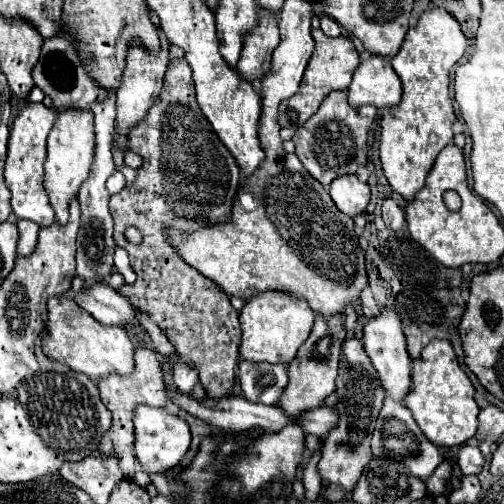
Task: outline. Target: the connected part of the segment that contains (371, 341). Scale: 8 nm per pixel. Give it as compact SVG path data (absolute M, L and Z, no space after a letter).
M382 311L364 325L364 351L370 357L370 361L374 363L374 369L378 373L378 379L382 381L382 389L384 389L386 397L394 399L396 403L402 403L412 389L412 373L410 373L412 359L406 351L402 325L400 325L400 319L396 313Z

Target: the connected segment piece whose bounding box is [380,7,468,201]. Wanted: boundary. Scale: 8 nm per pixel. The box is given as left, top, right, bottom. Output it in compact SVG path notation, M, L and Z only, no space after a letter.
M442 7L424 11L414 27L408 29L402 49L392 59L392 67L402 81L402 101L382 111L380 161L384 175L394 191L406 201L412 199L426 181L440 149L452 143L452 125L456 113L450 99L450 67L464 55L468 39L460 23Z

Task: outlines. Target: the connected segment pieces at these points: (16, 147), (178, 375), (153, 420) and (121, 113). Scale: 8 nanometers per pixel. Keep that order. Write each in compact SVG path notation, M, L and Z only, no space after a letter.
M28 103L16 117L8 141L6 159L6 185L12 193L12 211L18 219L30 219L40 227L54 223L54 209L44 189L44 159L46 159L46 137L54 127L58 113L44 103Z
M180 359L172 361L172 371L174 371L174 383L182 393L190 393L194 385L198 383L198 373L194 367L182 363Z
M138 407L136 415L134 415L134 451L136 451L136 459L142 467L142 471L146 473L156 473L156 475L166 475L170 469L174 469L176 465L180 465L180 461L184 459L188 447L190 447L190 427L186 421L182 421L180 417L170 415L164 409L152 409L152 407Z
M166 37L160 41L158 55L146 55L146 51L142 49L138 41L134 41L134 45L130 47L122 87L116 91L116 121L114 121L116 135L112 139L112 149L118 149L122 155L130 151L126 145L126 141L130 141L130 129L134 129L134 125L138 125L142 117L146 117L146 111L150 109L150 105L154 105L154 101L158 99L158 93L162 91L162 79L164 79L166 65L168 65L168 47L170 43Z

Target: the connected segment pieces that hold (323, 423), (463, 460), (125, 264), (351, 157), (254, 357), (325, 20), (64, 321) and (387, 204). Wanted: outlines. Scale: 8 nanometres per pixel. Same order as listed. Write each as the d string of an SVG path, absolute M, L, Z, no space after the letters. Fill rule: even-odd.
M318 407L318 409L310 409L302 415L302 427L306 433L318 435L318 437L326 437L326 433L330 433L330 429L334 429L334 425L338 425L338 411L332 407Z
M464 445L458 453L458 467L464 475L478 475L484 467L484 455L476 445Z
M116 247L114 253L114 265L116 269L123 275L126 283L134 283L136 281L136 274L130 266L128 253L121 247Z
M332 91L320 105L320 109L296 131L292 141L296 143L296 155L308 173L318 179L322 185L330 185L334 177L356 173L358 165L366 163L366 137L368 127L376 117L376 107L366 105L352 109L348 105L346 91ZM352 143L352 145L348 145Z
M280 291L260 293L254 299L246 301L244 309L240 311L240 327L242 327L240 357L246 361L268 361L288 365L296 357L304 341L310 337L312 323L314 313L306 305L306 301L294 295L290 297L288 293Z
M322 15L322 17L320 17L320 27L324 29L324 33L326 33L328 37L338 37L338 35L342 35L340 25L338 25L332 17L328 17L328 15Z
M70 297L48 299L48 337L44 339L42 349L48 359L66 363L70 369L88 375L92 381L98 381L112 373L130 375L134 371L134 345L126 329L100 325Z
M392 199L384 201L384 205L382 205L382 219L384 219L386 227L392 229L392 231L398 231L398 229L402 229L406 225L404 211Z

